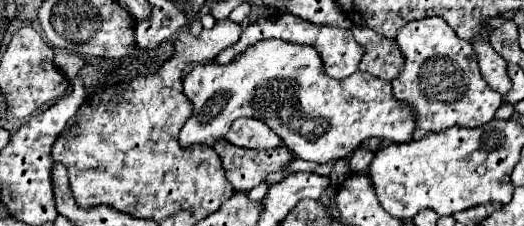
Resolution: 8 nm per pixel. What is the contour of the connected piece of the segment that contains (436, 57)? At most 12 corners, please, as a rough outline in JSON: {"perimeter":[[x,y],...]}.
{"perimeter":[[441,17],[395,41],[405,69],[393,97],[415,139],[481,127],[503,97],[481,79],[473,41]]}

